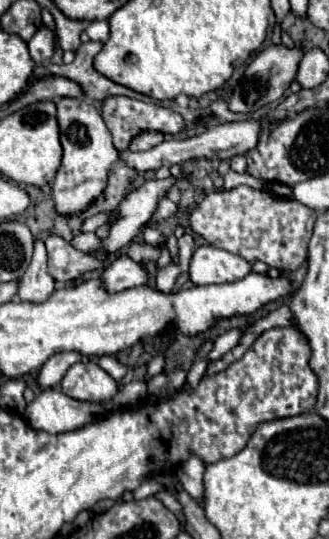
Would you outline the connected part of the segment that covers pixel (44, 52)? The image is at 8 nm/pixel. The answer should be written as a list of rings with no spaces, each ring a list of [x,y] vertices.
[[[39,28],[35,32],[35,36],[29,40],[29,54],[33,58],[35,64],[43,64],[45,60],[49,60],[53,56],[53,50],[55,50],[55,44],[53,44],[53,32],[47,30],[47,28]]]

